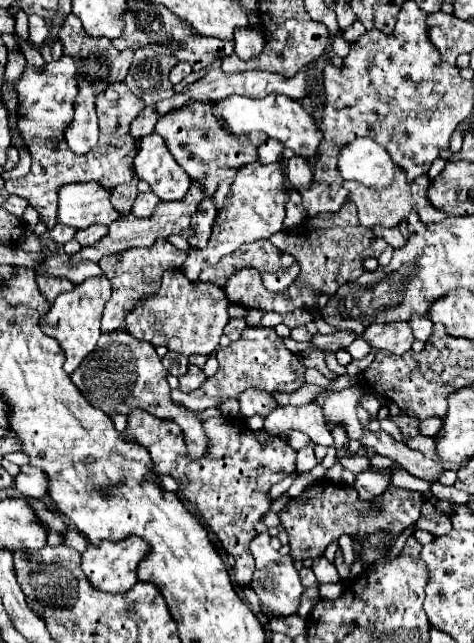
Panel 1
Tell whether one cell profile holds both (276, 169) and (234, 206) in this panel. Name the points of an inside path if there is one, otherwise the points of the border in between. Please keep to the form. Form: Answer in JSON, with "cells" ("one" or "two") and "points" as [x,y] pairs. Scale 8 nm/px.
{"cells":"one","points":[[267,171],[251,184]]}

